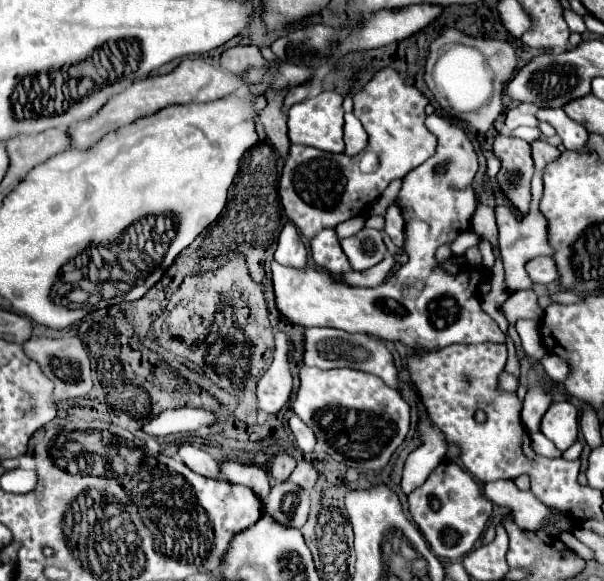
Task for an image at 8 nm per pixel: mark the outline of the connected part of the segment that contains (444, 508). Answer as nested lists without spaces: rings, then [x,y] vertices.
[[[444,461],[430,473],[422,487],[408,495],[408,511],[436,557],[458,559],[476,547],[492,515],[492,503],[482,495],[472,475],[460,465]]]

